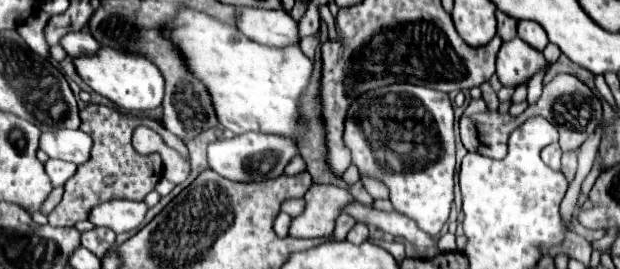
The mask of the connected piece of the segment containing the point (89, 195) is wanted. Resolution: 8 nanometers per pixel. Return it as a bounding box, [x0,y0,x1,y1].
[48,104,184,226]

